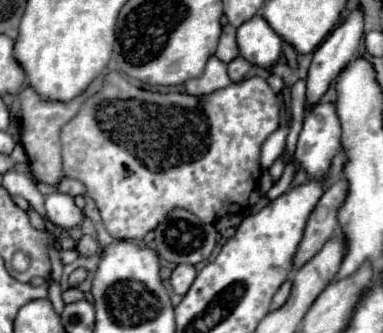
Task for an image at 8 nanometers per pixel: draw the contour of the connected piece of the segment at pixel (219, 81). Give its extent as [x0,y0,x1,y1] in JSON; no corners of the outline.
[186,57,232,97]

